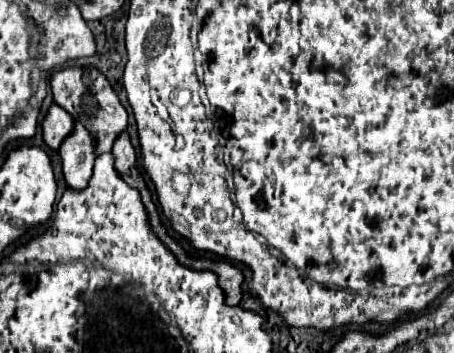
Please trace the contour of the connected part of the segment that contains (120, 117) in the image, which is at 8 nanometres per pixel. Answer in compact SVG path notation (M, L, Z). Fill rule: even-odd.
M63 68L51 74L51 90L55 102L95 136L95 154L111 152L117 136L127 130L127 112L107 78L95 68Z

